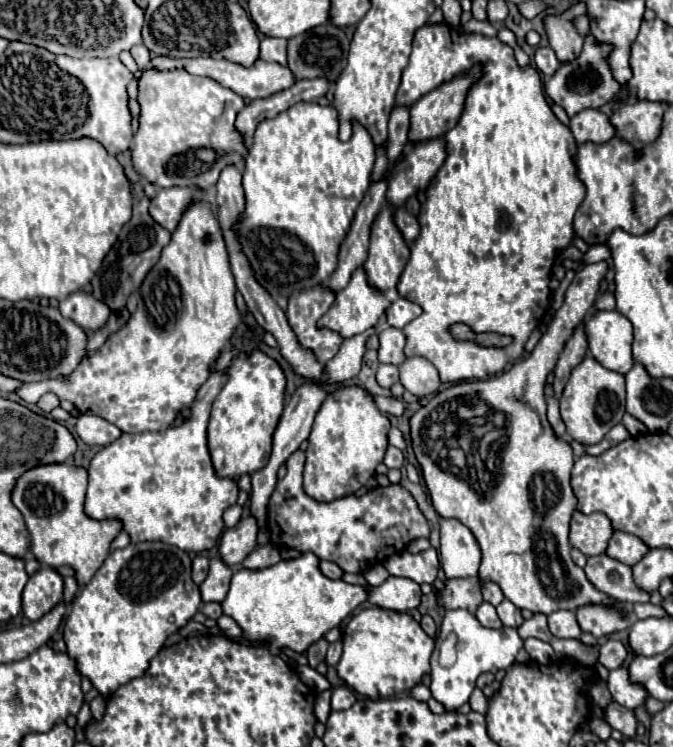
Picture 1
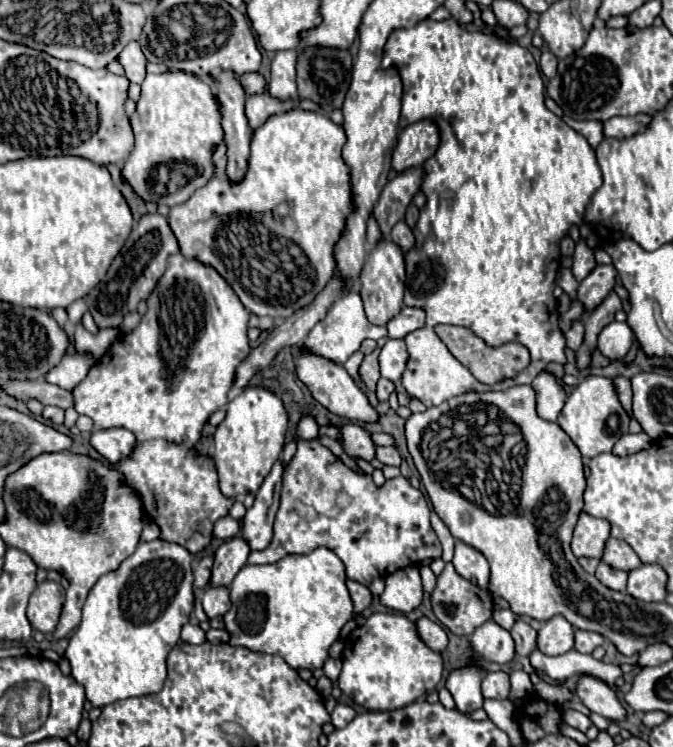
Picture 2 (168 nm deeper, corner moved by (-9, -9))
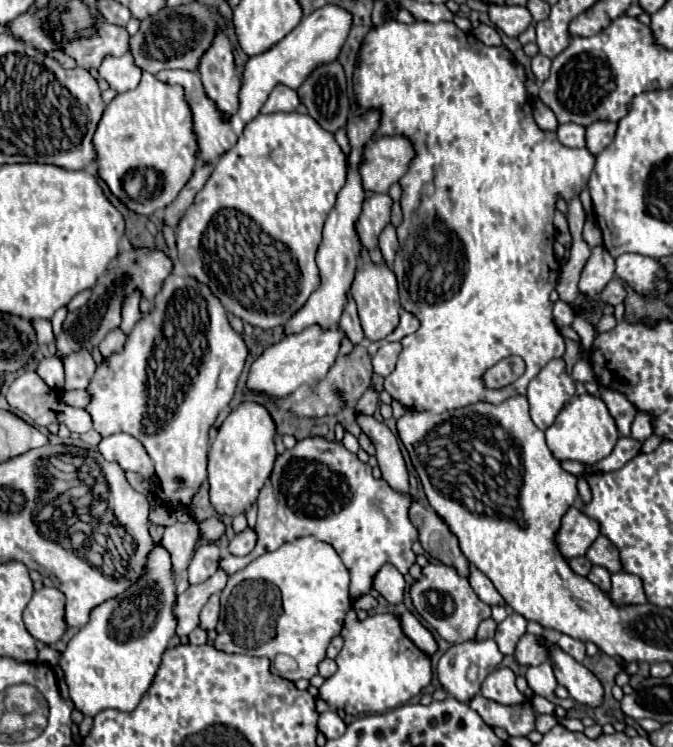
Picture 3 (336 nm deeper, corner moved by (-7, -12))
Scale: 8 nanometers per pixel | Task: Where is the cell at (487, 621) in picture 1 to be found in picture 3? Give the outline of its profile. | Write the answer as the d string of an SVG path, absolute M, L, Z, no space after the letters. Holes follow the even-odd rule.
M468 640L468 642L460 642L460 644L450 646L450 650L446 650L442 654L442 658L438 660L438 666L436 666L436 676L438 676L440 686L452 698L456 698L460 702L470 702L476 694L480 694L480 686L482 686L484 678L490 672L494 672L500 662L502 662L502 652L496 648L496 642L494 640L482 640L482 642ZM472 666L476 666L476 678L474 680L468 678L468 670Z

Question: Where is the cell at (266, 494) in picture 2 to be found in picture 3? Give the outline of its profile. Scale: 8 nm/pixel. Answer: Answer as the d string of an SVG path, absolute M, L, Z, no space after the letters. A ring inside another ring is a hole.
M246 528L244 532L240 532L238 536L234 536L228 544L228 552L234 556L246 556L248 552L252 552L256 544L256 534L252 528Z

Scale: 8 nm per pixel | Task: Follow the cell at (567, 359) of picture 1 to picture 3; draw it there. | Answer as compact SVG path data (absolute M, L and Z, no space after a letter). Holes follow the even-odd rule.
M614 276L608 284L606 284L606 288L602 290L602 300L604 302L608 302L608 304L612 304L612 306L616 306L616 304L620 304L624 298L626 298L626 290L624 290L624 282L618 278L618 276Z

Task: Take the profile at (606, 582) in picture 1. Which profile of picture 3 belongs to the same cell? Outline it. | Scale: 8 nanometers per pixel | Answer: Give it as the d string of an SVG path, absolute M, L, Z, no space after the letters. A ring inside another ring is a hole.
M592 566L590 568L590 574L588 574L588 580L592 584L596 584L604 594L608 594L608 588L610 588L610 572L606 568L600 568L600 566Z

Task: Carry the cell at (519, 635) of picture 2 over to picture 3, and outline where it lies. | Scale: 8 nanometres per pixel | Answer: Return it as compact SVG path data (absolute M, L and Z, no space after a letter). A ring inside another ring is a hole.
M510 614L504 622L498 624L494 640L502 654L514 654L516 640L520 640L522 634L526 634L528 621L520 614Z

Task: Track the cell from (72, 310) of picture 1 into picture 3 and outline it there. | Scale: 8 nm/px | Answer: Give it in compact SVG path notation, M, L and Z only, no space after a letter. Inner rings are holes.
M74 352L72 356L64 358L64 368L66 368L64 390L74 390L74 388L86 388L90 384L96 364L90 352Z

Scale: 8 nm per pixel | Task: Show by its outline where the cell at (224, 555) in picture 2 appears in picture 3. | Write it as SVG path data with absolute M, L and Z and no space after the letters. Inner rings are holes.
M218 570L202 584L188 586L186 592L176 596L176 602L172 606L172 612L176 616L176 636L186 636L198 626L198 616L204 604L208 602L208 596L212 596L212 592L220 592L226 580L228 576L222 570Z

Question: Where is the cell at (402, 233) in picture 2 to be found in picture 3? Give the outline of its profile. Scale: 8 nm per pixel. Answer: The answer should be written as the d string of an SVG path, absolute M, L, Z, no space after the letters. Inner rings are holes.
M388 224L388 226L382 230L378 242L380 242L378 246L380 246L380 250L382 250L382 256L384 256L386 264L392 266L394 254L396 254L396 250L398 250L398 238L396 238L396 230L394 230L394 226Z

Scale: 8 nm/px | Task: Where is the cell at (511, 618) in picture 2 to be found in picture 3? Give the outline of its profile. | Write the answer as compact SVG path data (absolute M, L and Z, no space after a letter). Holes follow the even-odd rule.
M492 618L482 620L482 624L478 626L478 632L476 632L474 640L488 640L488 638L494 636L494 632L496 632L496 622Z

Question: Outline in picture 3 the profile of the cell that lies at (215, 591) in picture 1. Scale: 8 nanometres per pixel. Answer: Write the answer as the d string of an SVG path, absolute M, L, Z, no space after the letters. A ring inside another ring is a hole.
M212 594L200 612L200 628L206 632L214 630L218 622L218 614L220 614L220 600L218 600L218 594Z

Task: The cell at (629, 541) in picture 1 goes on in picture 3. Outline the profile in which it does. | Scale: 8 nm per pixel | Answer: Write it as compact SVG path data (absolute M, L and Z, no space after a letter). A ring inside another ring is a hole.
M598 536L592 546L588 548L586 552L586 558L596 564L596 566L602 566L606 568L610 574L618 572L620 570L620 558L618 558L618 552L616 548L612 548L612 542L606 538L606 536Z

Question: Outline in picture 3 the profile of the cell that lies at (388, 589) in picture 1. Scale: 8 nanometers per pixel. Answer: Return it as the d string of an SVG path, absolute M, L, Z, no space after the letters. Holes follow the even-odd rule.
M384 564L376 572L376 576L372 580L372 588L378 590L388 602L398 604L398 602L402 602L406 582L404 582L404 576L392 564Z

